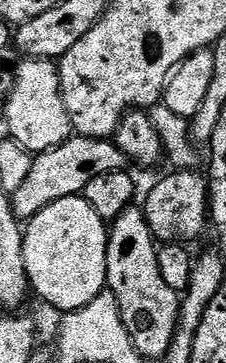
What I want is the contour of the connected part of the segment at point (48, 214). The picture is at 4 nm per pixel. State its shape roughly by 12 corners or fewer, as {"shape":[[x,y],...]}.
{"shape":[[81,195],[28,220],[23,261],[57,313],[106,290],[106,220]]}

